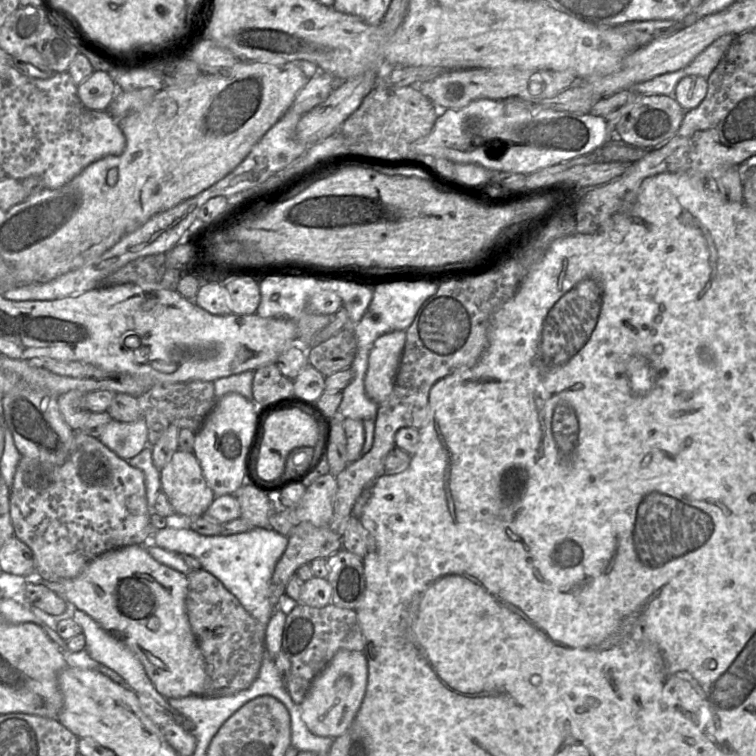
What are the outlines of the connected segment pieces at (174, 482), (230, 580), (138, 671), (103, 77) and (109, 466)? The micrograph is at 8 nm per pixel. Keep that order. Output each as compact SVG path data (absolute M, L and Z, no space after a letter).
M178 449L160 470L160 481L161 491L183 519L204 515L216 497L193 452Z
M167 526L155 531L157 547L179 554L188 554L199 560L208 571L237 597L249 614L267 625L274 606L271 603L271 579L278 560L288 545L288 536L271 528L252 528L232 535L201 535L189 527Z
M73 606L72 612L73 616L70 619L81 626L82 633L85 636L85 650L92 660L115 671L132 687L132 691L135 693L149 695L162 706L171 709L169 700L156 690L147 676L143 664L124 643L109 635L91 617L76 609L76 607Z
M94 71L77 86L80 101L92 110L107 110L117 90L113 73L104 71Z
M84 433L75 434L73 451L60 466L21 457L9 502L14 536L32 550L36 571L49 582L74 578L103 553L140 545L150 534L144 473Z

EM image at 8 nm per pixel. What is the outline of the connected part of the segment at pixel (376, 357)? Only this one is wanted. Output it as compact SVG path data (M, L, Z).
M406 331L389 332L375 340L369 353L365 392L378 405L393 390L405 342Z

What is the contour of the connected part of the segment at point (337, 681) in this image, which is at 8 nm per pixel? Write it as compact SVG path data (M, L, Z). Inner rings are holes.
M341 649L313 679L300 704L301 717L307 728L317 736L333 740L344 734L354 721L362 704L368 681L368 664L365 653Z

